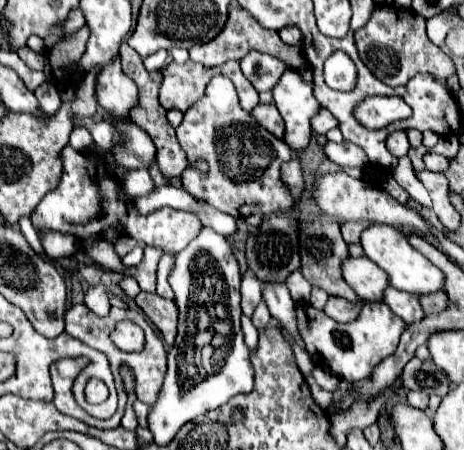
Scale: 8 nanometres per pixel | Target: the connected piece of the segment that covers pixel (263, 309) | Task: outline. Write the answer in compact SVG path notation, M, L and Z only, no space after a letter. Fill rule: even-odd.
M261 301L261 303L257 305L257 309L255 309L255 313L253 313L251 321L253 321L253 325L255 325L257 329L267 327L267 323L271 321L271 313L269 313L269 309L267 309L267 303L265 303L265 301Z

